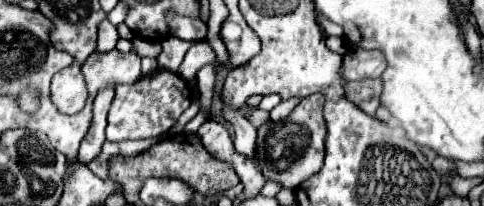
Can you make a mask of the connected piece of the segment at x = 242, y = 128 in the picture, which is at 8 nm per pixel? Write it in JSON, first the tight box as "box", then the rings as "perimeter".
{"box":[222,104,256,156],"perimeter":[[[226,104],[222,108],[222,116],[232,124],[234,128],[234,146],[240,154],[254,156],[254,146],[256,146],[256,128],[248,122],[246,114],[242,108],[234,108]]]}

